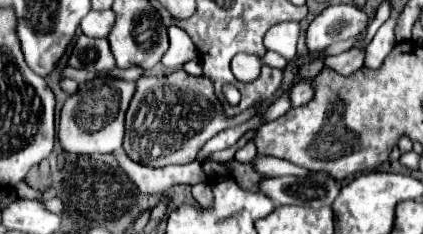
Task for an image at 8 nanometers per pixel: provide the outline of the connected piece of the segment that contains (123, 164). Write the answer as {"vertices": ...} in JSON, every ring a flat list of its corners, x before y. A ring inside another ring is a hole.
{"vertices":[[115,155,117,159,117,169,123,171,135,185,139,191,149,193,149,195,159,195,169,191,173,185,179,183,187,183,187,185,195,185,205,181,205,171,201,167,199,161,187,163,187,165,169,165,163,169,153,169,141,163,131,161,127,155]]}

